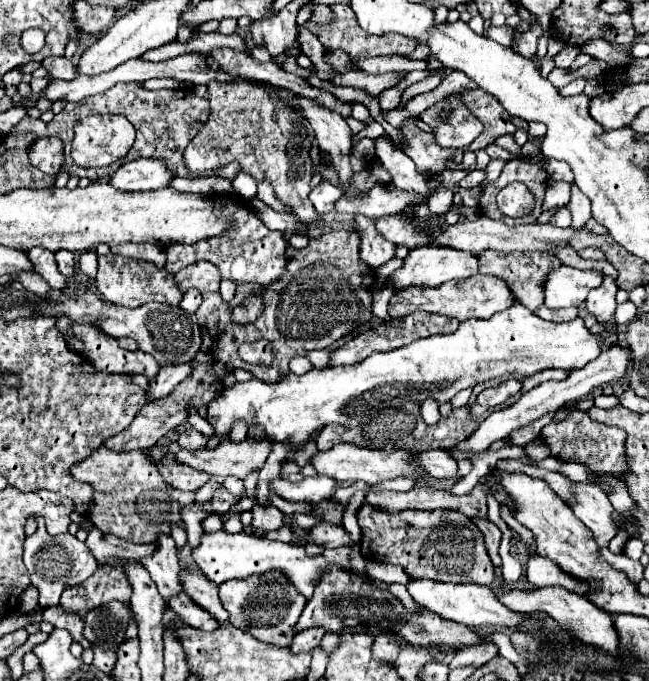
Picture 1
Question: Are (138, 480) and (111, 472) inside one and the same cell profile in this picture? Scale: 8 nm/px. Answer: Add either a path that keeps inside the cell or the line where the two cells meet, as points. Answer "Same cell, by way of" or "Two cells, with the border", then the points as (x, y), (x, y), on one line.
Same cell, by way of (120, 478)

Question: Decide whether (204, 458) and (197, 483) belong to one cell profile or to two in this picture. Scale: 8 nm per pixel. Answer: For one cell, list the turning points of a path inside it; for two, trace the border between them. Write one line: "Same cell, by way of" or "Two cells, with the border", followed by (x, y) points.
Two cells, with the border (158, 462), (164, 454), (170, 453), (178, 462), (186, 463), (196, 470), (205, 471), (210, 476)

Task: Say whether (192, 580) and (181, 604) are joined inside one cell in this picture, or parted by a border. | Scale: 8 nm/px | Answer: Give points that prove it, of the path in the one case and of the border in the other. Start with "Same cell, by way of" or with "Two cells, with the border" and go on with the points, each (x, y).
Two cells, with the border (184, 592), (197, 605), (211, 613), (220, 624)

